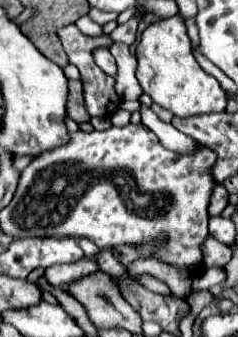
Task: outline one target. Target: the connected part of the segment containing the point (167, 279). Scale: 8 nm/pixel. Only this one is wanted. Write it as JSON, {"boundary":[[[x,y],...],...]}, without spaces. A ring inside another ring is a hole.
{"boundary":[[[137,258],[133,260],[129,266],[125,266],[125,270],[129,274],[153,274],[155,278],[163,280],[169,290],[173,292],[173,296],[177,298],[185,298],[191,294],[191,274],[187,270],[179,270],[175,266],[167,266],[155,258]]]}

